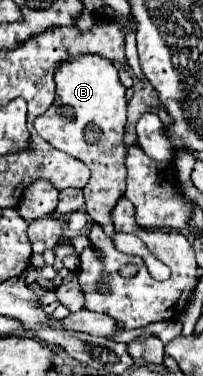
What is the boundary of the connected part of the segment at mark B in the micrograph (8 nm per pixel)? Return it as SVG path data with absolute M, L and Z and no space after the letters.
M84 54L80 58L70 58L68 62L62 62L56 68L54 82L56 82L54 104L50 106L48 112L36 118L34 128L54 148L82 160L92 170L92 176L84 188L88 216L92 218L92 222L100 224L108 234L112 234L112 210L126 190L126 166L124 166L126 148L122 144L126 124L126 102L124 102L124 86L118 78L118 68L114 66L114 62L100 58L98 54Z

